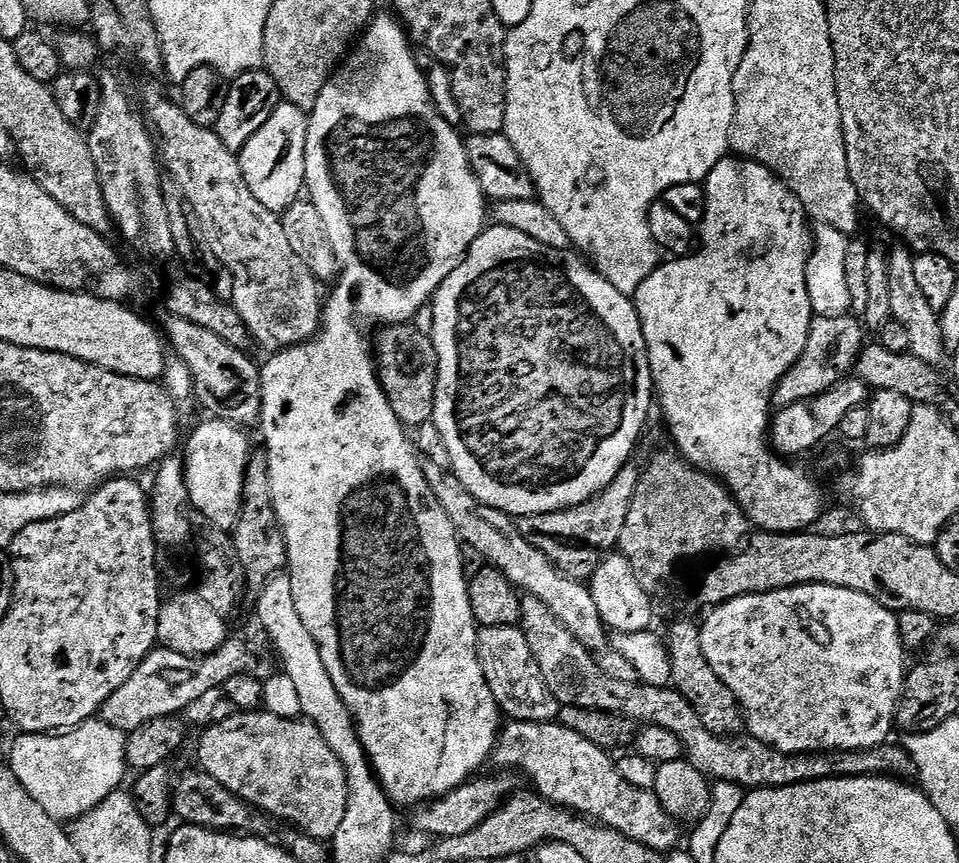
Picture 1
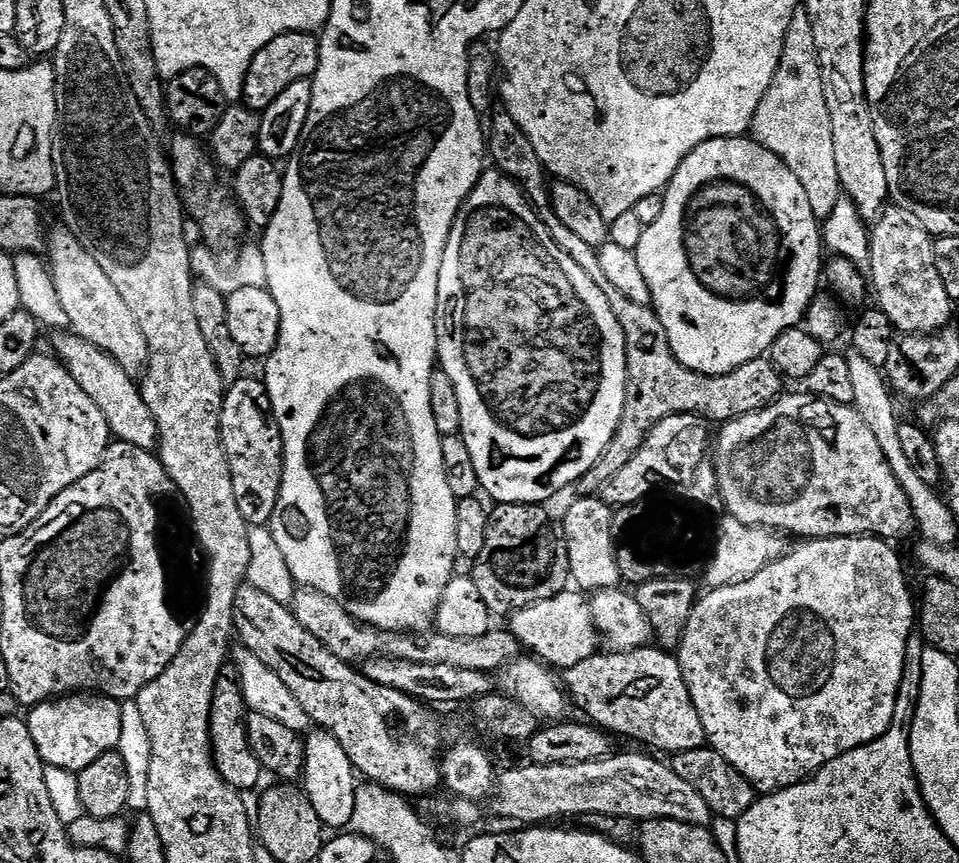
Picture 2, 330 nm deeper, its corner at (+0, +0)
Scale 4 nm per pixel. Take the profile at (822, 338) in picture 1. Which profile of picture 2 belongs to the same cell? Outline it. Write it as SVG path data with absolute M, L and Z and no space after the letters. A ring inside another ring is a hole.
M503 110L497 111L492 118L492 132L490 128L486 136L486 152L491 163L492 160L496 163L493 164L495 171L500 172L503 176L515 182L519 188L524 189L524 195L528 197L528 203L540 215L540 220L546 226L546 230L550 230L550 238L554 238L554 242L558 242L560 249L566 254L570 254L570 258L574 258L574 262L578 262L578 266L582 266L582 270L586 270L586 274L590 274L590 282L594 282L594 286L598 286L598 290L602 290L602 294L606 294L606 302L610 302L610 310L614 310L614 318L618 318L618 322L622 326L622 334L626 334L626 370L628 371L628 377L626 378L626 402L622 410L622 422L618 422L618 430L614 430L614 438L610 438L610 446L606 446L606 450L602 450L602 458L598 458L598 462L594 462L594 466L590 466L590 470L586 470L586 474L582 474L582 478L576 481L574 492L577 497L595 497L599 494L606 486L606 482L610 482L610 478L614 478L614 474L618 474L618 470L622 470L622 466L626 466L626 462L630 462L630 458L634 458L634 454L638 454L638 450L646 442L652 427L658 422L662 422L667 416L680 413L696 413L696 415L703 416L709 422L715 422L715 420L727 422L739 416L750 414L759 408L766 408L775 400L780 399L785 391L786 381L780 375L778 369L772 365L771 359L751 360L746 362L746 366L738 366L738 370L730 370L730 374L725 376L698 374L694 370L682 366L682 362L678 362L678 358L674 358L674 350L670 350L666 330L660 319L656 317L656 309L651 306L639 305L632 302L630 298L626 298L604 275L597 248L582 242L582 238L577 238L558 219L558 214L554 214L549 173L538 158L538 154L534 154L534 146L530 146L530 138L526 138L526 134L520 129L518 122L514 122L514 118L510 118L510 114Z

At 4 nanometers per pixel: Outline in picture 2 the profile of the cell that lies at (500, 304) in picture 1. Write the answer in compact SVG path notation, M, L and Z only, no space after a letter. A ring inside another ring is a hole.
M485 171L474 190L465 198L450 230L450 238L442 254L442 270L438 274L436 351L439 367L450 374L450 382L454 382L454 390L458 390L458 406L462 409L459 436L470 450L470 458L474 458L481 489L485 493L488 491L496 504L543 505L548 502L544 500L558 495L563 488L571 489L582 474L586 474L586 470L602 458L602 450L610 446L610 438L614 438L614 430L618 430L618 422L622 422L628 377L626 334L622 334L622 326L618 318L614 318L614 310L610 310L606 294L602 294L602 290L590 282L590 274L586 274L586 270L582 270L582 266L578 266L578 262L574 262L574 258L570 258L570 254L562 251L558 242L550 238L550 230L546 230L540 215L528 203L524 189L498 171Z

